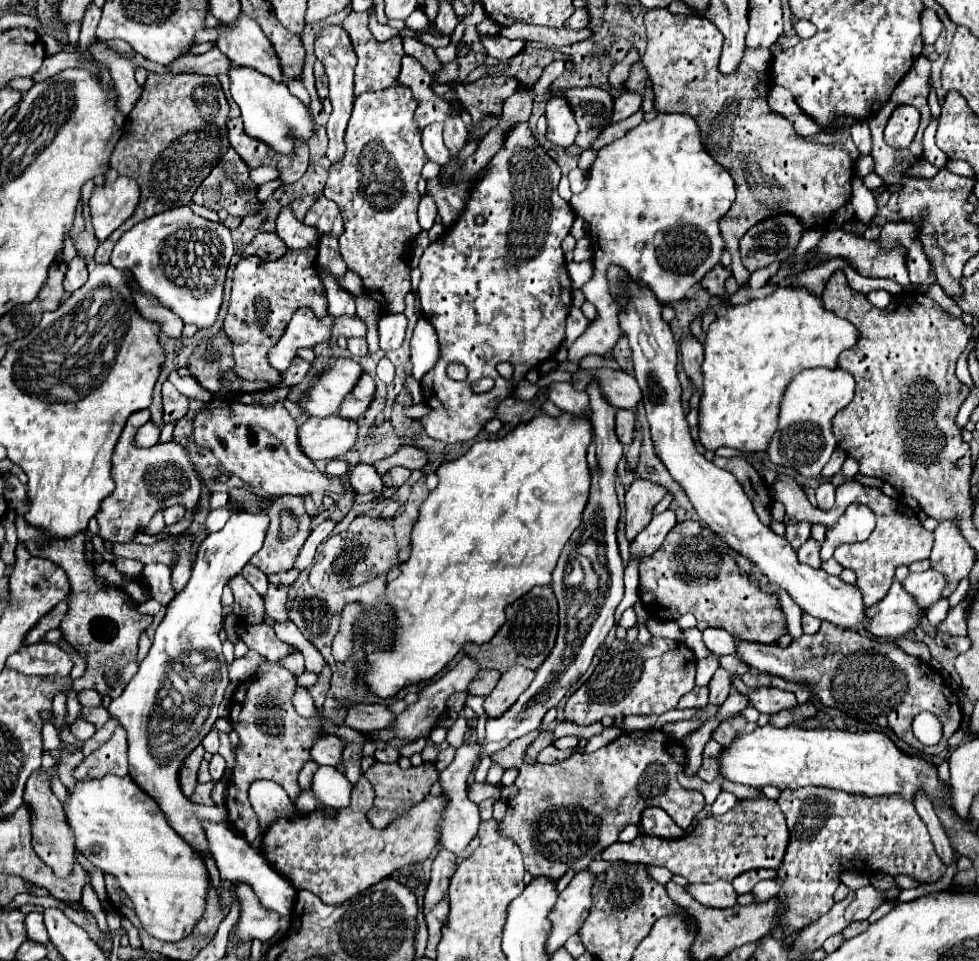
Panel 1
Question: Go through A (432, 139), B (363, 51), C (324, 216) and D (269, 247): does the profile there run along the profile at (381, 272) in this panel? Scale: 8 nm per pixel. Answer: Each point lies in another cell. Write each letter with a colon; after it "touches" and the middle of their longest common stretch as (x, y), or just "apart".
A: touches (422, 145)
B: touches (375, 90)
C: touches (339, 209)
D: apart

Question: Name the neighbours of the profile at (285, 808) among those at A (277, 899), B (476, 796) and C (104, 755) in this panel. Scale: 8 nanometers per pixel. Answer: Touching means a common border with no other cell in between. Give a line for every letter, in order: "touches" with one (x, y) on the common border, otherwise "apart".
A: touches (253, 848)
B: apart
C: apart

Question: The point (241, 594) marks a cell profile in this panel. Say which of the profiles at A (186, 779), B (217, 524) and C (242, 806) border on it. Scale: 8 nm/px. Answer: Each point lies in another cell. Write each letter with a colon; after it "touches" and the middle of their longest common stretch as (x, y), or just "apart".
A: apart
B: apart
C: touches (251, 622)

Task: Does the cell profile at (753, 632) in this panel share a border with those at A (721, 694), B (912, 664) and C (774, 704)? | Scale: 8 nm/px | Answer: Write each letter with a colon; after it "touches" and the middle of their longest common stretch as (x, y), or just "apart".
A: apart
B: touches (754, 641)
C: apart

